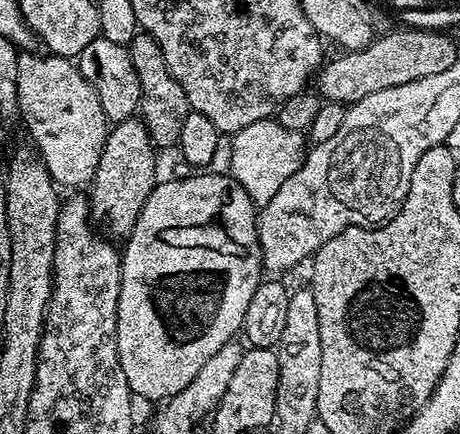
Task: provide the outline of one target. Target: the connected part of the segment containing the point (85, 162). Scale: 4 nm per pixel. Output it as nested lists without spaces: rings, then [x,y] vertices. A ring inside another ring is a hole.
[[[24,50],[16,57],[16,100],[20,104],[20,116],[28,123],[31,143],[46,166],[52,183],[61,189],[76,190],[79,184],[87,185],[95,176],[110,122],[106,114],[102,114],[102,102],[98,102],[94,86],[82,78],[79,67],[69,57],[35,56],[34,53]]]

